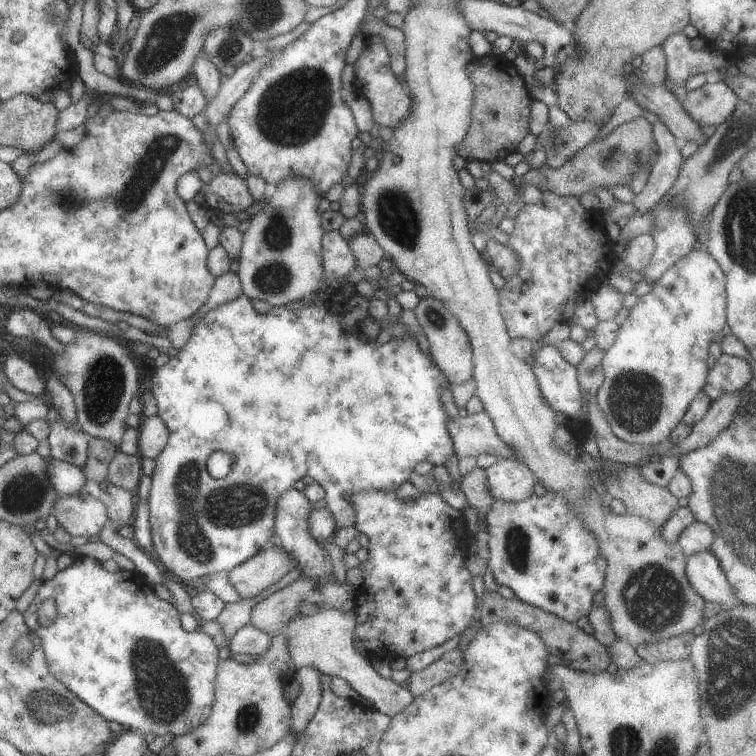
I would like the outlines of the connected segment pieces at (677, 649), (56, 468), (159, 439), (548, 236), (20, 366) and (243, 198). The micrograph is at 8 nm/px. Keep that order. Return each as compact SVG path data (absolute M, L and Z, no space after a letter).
M674 637L665 641L653 642L643 647L637 647L635 651L646 663L678 661L689 656L688 642L687 637Z
M50 459L46 467L51 488L58 496L84 490L86 480L80 467Z
M158 416L142 417L138 426L138 449L142 456L156 458L166 446L169 430L165 422Z
M541 190L541 199L537 203L528 203L519 211L519 215L515 216L516 227L509 234L508 245L514 252L516 252L519 258L519 270L508 277L504 281L504 286L497 290L499 296L499 308L504 319L506 330L508 331L509 337L513 338L525 338L532 344L538 339L544 338L548 331L558 322L568 322L572 319L574 309L578 306L578 302L584 302L586 298L591 298L591 294L599 289L599 286L604 284L603 281L606 279L611 267L613 260L614 245L615 243L609 240L605 234L605 221L602 217L602 213L598 209L584 209L580 203L580 198L576 195L561 195L549 190Z
M10 353L3 363L4 373L12 386L28 394L44 397L45 386L39 370L18 354Z
M220 171L209 182L201 190L206 196L202 204L206 209L214 208L214 210L232 214L232 212L247 210L255 201L245 180L236 174L224 174Z

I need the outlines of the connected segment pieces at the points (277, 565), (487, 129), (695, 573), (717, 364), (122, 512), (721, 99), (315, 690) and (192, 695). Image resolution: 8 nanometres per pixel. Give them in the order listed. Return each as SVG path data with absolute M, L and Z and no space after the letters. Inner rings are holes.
M269 544L226 575L241 599L254 598L294 568L295 561L287 552Z
M484 55L467 64L473 82L473 105L466 136L456 145L455 154L466 161L488 163L505 160L528 134L532 96L514 63L502 55Z
M710 551L690 555L685 564L685 573L692 588L705 602L720 603L723 610L744 605L727 583L717 556Z
M722 354L712 360L702 392L714 402L726 393L744 390L752 377L750 366L745 359Z
M108 480L100 484L99 499L107 508L107 517L115 522L117 530L125 524L130 523L130 518L134 514L135 502L137 500L136 492L125 491Z
M722 82L704 83L693 91L688 91L682 106L685 111L703 126L717 127L734 112L739 98L734 91Z
M305 666L294 674L302 687L294 702L291 703L291 725L289 729L299 737L312 720L313 714L318 710L321 699L321 673L315 667Z
M87 555L80 556L73 564L66 569L58 571L53 578L45 580L41 585L33 588L35 593L32 602L25 611L22 611L25 625L27 629L34 632L34 635L40 639L48 666L52 676L55 676L68 690L72 691L81 701L84 701L92 710L95 710L102 718L107 721L114 720L118 724L122 724L125 731L136 731L141 734L155 734L156 737L162 735L172 735L177 737L188 734L202 726L206 719L210 716L212 705L215 699L215 676L219 665L218 654L219 641L214 640L209 634L201 631L192 630L187 632L180 624L180 612L170 601L158 598L154 593L153 585L151 585L146 577L139 571L129 571L118 569L115 571L107 571L103 567L103 562ZM46 598L54 598L57 604L58 614L56 620L48 627L42 627L37 622L38 605Z

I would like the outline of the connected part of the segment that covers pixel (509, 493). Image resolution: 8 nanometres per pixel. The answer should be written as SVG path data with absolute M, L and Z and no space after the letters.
M514 458L502 459L485 469L488 492L494 501L517 503L534 494L534 473Z

